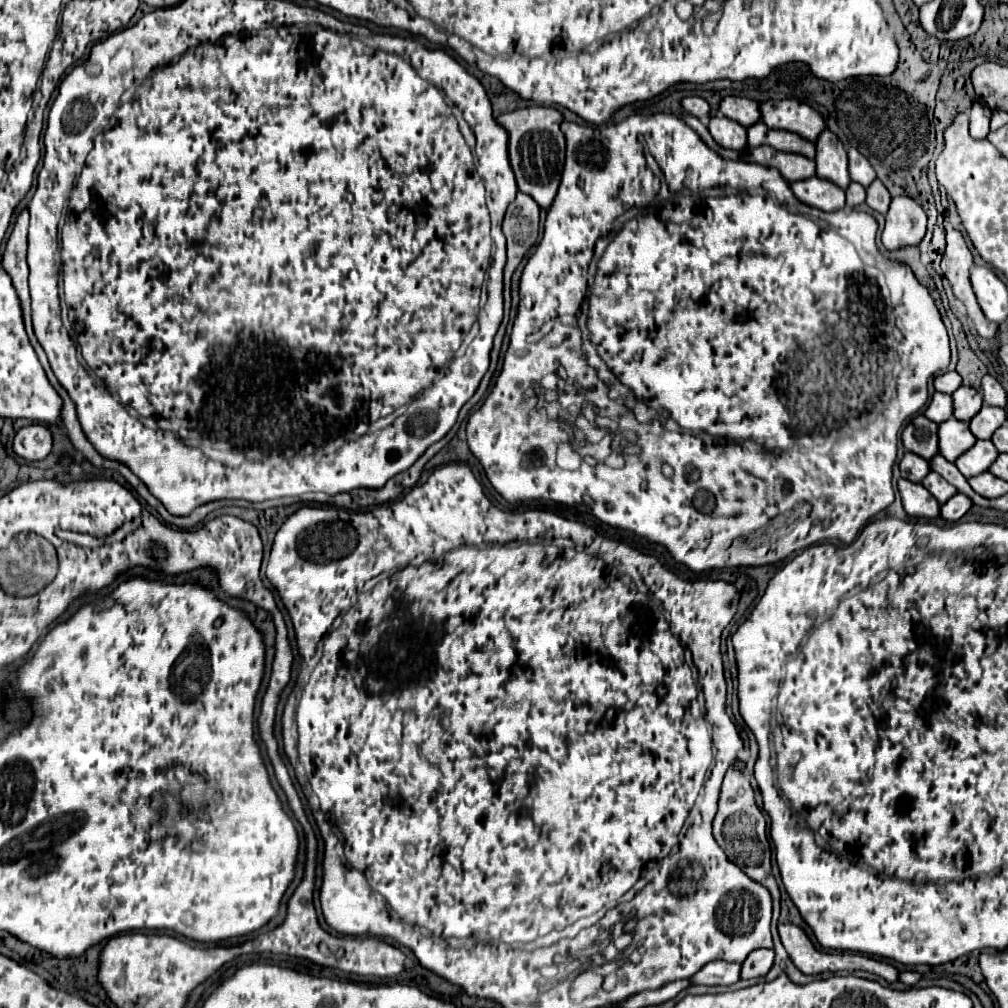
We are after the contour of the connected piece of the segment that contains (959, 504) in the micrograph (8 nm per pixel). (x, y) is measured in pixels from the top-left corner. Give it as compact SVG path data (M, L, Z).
M956 494L942 506L942 518L946 522L958 522L970 510L970 506L972 502L964 494Z

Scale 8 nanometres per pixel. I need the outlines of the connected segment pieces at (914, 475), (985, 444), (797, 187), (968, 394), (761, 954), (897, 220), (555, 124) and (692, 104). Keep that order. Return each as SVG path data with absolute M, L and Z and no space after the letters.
M906 452L904 458L900 460L900 472L902 472L904 480L922 482L926 478L926 474L930 472L930 464L924 458Z
M978 440L968 452L960 456L960 460L956 462L956 468L966 478L972 478L986 472L996 458L998 458L998 450L994 448L992 440Z
M818 176L810 180L802 180L798 184L790 184L790 188L800 202L818 208L822 212L838 212L846 204L844 192L836 184L830 184L828 180L820 180Z
M960 386L958 392L952 394L954 398L954 418L962 422L970 422L982 408L982 396L968 386Z
M754 950L742 964L742 978L758 978L764 976L774 964L774 950Z
M908 196L892 198L886 214L886 226L882 232L882 244L886 250L900 250L906 246L918 246L926 234L926 214L920 204Z
M530 106L514 112L504 112L498 116L498 122L508 132L508 152L510 164L516 174L518 190L532 196L542 210L548 210L562 178L566 140L560 130L562 114L552 106Z
M692 96L692 98L684 98L682 100L682 106L686 108L686 112L688 114L692 114L692 116L696 116L696 118L710 118L710 106L708 106L708 102L706 100L702 100L702 98L698 98L698 96Z

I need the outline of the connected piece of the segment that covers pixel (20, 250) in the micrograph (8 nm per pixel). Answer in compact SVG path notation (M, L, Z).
M24 210L10 234L8 246L4 250L2 268L12 278L12 286L20 298L24 318L30 318L30 296L28 296L28 264L26 264L26 248L28 248L28 212Z

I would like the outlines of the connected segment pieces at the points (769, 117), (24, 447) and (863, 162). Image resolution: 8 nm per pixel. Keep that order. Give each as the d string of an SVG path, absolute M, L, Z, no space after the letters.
M798 100L762 104L762 122L764 120L768 128L794 132L812 144L816 144L818 136L826 130L824 118L814 108Z
M30 424L16 432L14 452L26 460L42 460L52 450L52 432L46 424Z
M850 148L848 152L848 160L850 160L850 166L848 166L848 172L850 172L850 178L858 184L862 184L864 188L868 188L874 180L876 180L876 172L872 170L870 162L854 148Z

